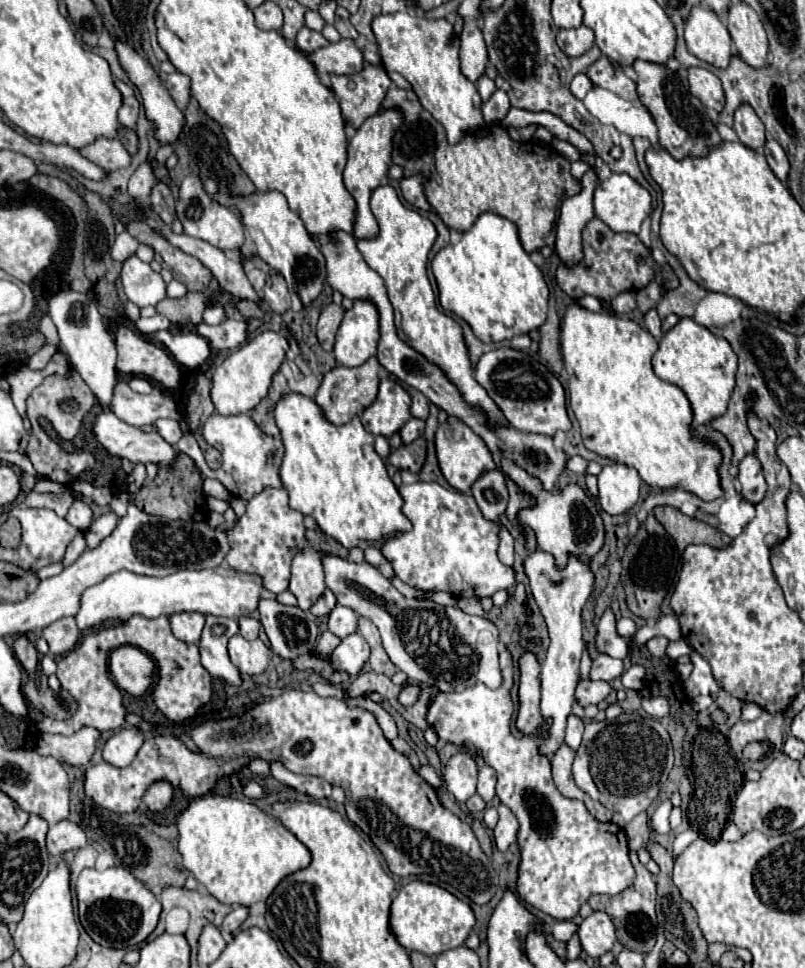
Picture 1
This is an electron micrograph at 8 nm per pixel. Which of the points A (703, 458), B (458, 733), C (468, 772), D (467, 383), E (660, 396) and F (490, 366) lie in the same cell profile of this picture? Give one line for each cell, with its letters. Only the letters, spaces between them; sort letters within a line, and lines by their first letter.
A E
B
C
D
F

